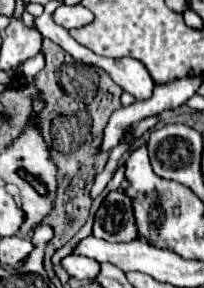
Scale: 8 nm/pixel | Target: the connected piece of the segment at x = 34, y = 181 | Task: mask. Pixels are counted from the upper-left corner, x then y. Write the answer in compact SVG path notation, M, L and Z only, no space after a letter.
M19 171L19 177L25 179L25 181L27 181L39 195L47 195L47 187L45 187L37 177L33 177L31 173L27 173L27 171Z

